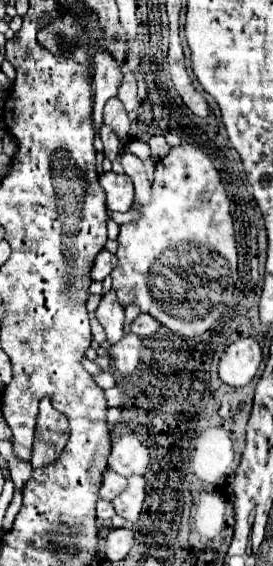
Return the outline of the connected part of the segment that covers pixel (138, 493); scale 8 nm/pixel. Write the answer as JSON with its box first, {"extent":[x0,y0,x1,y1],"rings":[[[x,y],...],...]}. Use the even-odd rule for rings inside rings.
{"extent":[112,476,146,522],"rings":[[[130,476],[126,490],[112,500],[116,514],[128,522],[136,522],[142,514],[142,504],[146,498],[146,480],[144,476]]]}

